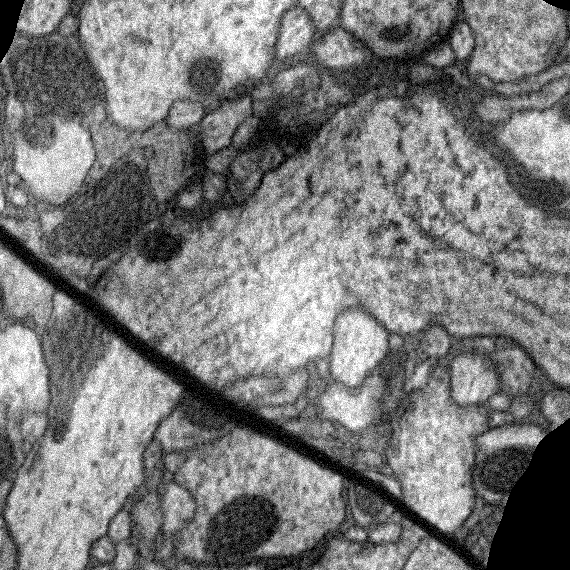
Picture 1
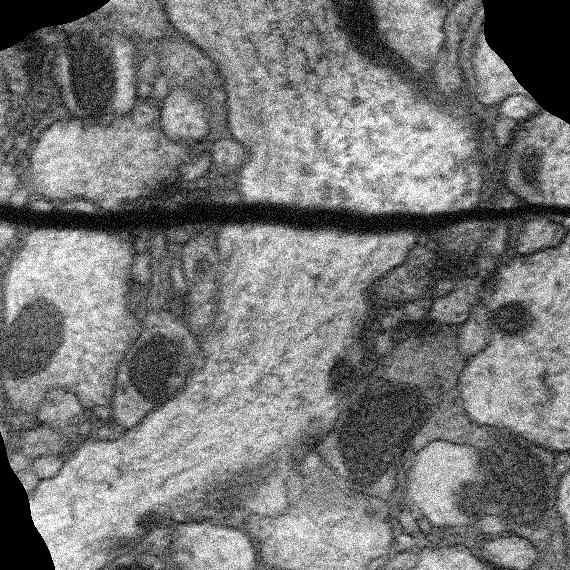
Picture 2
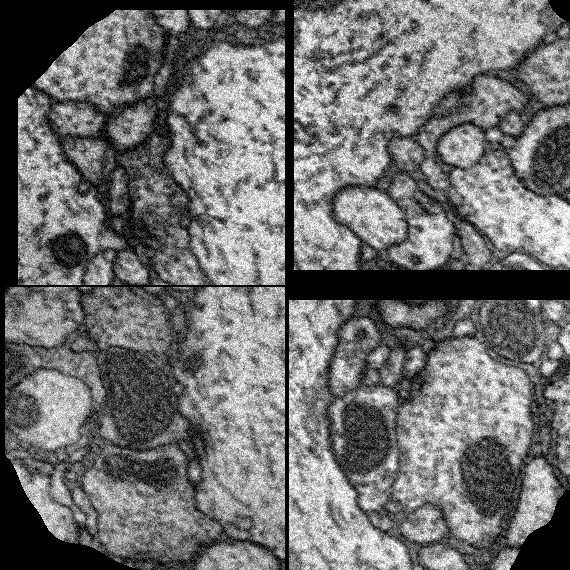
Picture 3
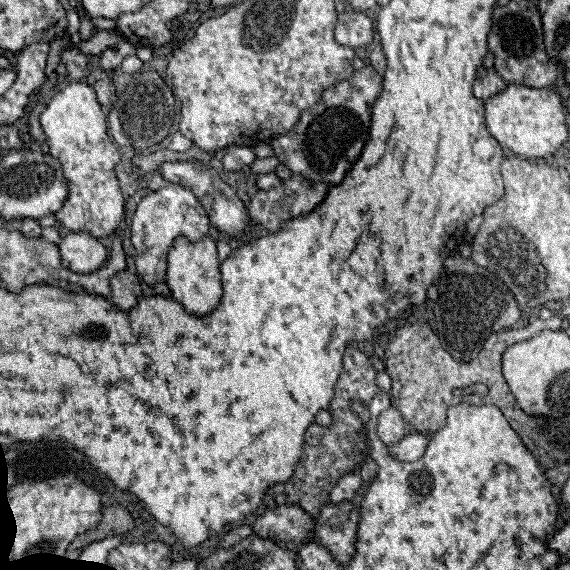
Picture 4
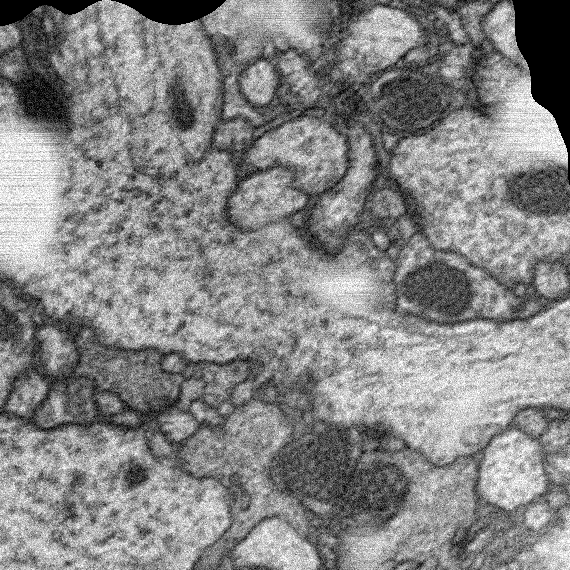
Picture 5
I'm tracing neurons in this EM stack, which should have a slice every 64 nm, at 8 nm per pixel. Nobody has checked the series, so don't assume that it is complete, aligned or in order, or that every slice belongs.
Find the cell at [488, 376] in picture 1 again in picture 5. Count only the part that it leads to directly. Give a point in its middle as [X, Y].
[258, 84]

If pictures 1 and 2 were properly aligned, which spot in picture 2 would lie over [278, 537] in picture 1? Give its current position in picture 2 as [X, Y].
[22, 297]

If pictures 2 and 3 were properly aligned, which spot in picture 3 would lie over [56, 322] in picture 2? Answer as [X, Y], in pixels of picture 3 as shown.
[471, 448]

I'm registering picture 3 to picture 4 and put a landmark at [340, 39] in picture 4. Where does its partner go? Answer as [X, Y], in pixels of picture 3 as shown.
[422, 513]

